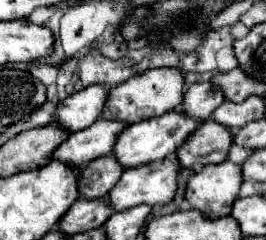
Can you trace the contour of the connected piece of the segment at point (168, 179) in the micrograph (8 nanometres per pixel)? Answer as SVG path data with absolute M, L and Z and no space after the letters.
M156 160L140 168L128 168L118 180L116 188L112 188L112 192L108 194L114 210L128 210L142 202L150 206L168 204L178 188L178 172L178 160Z

